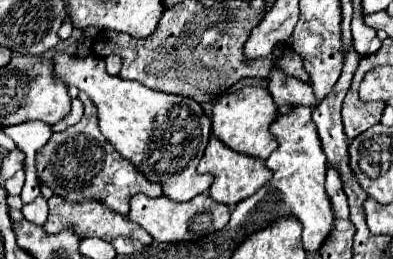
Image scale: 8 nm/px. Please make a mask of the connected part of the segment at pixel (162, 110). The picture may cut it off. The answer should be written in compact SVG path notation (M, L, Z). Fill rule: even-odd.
M58 54L54 58L54 74L66 86L76 86L94 100L98 108L100 132L150 182L160 184L164 196L176 202L186 202L202 192L208 192L214 178L212 174L198 174L196 166L210 138L210 118L198 102L192 98L150 90L138 82L122 80L120 76L110 76L104 60L94 54L82 60L76 56Z

